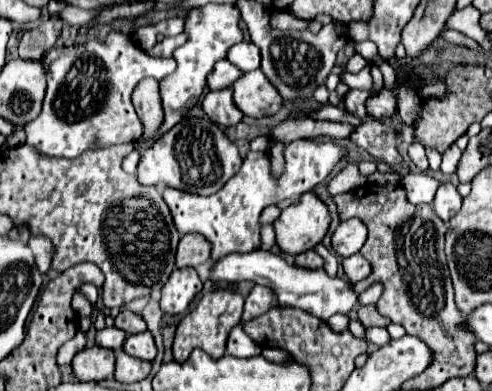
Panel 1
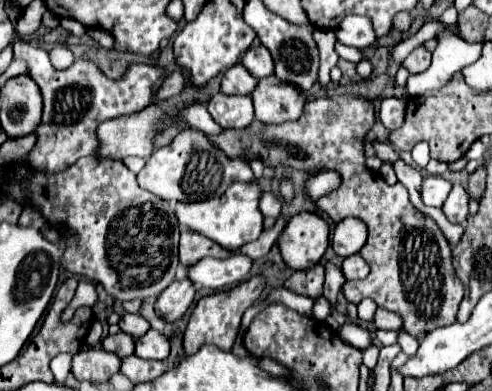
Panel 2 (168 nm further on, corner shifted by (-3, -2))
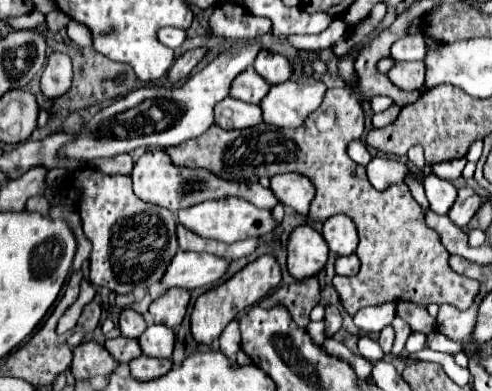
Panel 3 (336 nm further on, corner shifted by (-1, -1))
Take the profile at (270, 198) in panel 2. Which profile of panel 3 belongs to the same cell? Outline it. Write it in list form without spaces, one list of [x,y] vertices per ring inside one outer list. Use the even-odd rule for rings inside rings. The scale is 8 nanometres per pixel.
[[[159,149],[159,151],[145,151],[139,157],[139,161],[135,163],[135,167],[131,171],[131,179],[133,179],[133,191],[135,191],[135,195],[141,201],[149,201],[153,205],[161,205],[161,207],[165,207],[165,209],[169,209],[173,213],[177,213],[179,209],[197,205],[201,201],[207,201],[207,199],[221,199],[221,197],[229,197],[229,195],[247,199],[255,207],[261,207],[261,209],[273,209],[279,203],[279,199],[275,197],[275,193],[271,189],[261,187],[259,183],[245,185],[245,183],[235,183],[235,181],[219,179],[217,175],[213,175],[207,169],[175,167],[169,161],[169,157],[167,157],[167,153],[163,149]]]

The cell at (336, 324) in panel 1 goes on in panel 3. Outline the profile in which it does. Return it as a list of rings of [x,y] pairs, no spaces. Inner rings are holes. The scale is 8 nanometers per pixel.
[[[361,337],[359,339],[359,355],[363,355],[371,363],[377,363],[379,359],[385,357],[383,349],[379,347],[379,343],[373,341],[373,339],[369,339],[369,337]]]

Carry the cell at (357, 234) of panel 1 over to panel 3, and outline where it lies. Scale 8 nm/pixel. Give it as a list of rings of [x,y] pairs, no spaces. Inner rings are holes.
[[[333,215],[323,223],[323,237],[335,255],[351,255],[357,249],[357,229],[347,215]]]

